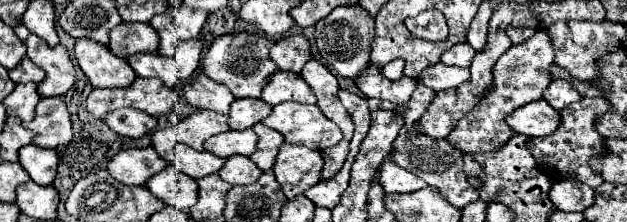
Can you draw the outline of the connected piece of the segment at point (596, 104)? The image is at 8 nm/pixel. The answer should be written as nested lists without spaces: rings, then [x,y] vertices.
[[[581,97],[577,103],[571,103],[561,111],[561,125],[559,129],[549,137],[531,137],[527,141],[529,151],[533,153],[535,161],[539,163],[539,169],[551,179],[575,179],[581,183],[587,183],[589,187],[599,187],[603,183],[603,177],[591,169],[593,157],[605,157],[607,145],[605,139],[595,131],[595,119],[611,109],[611,103],[607,103],[603,97]]]

